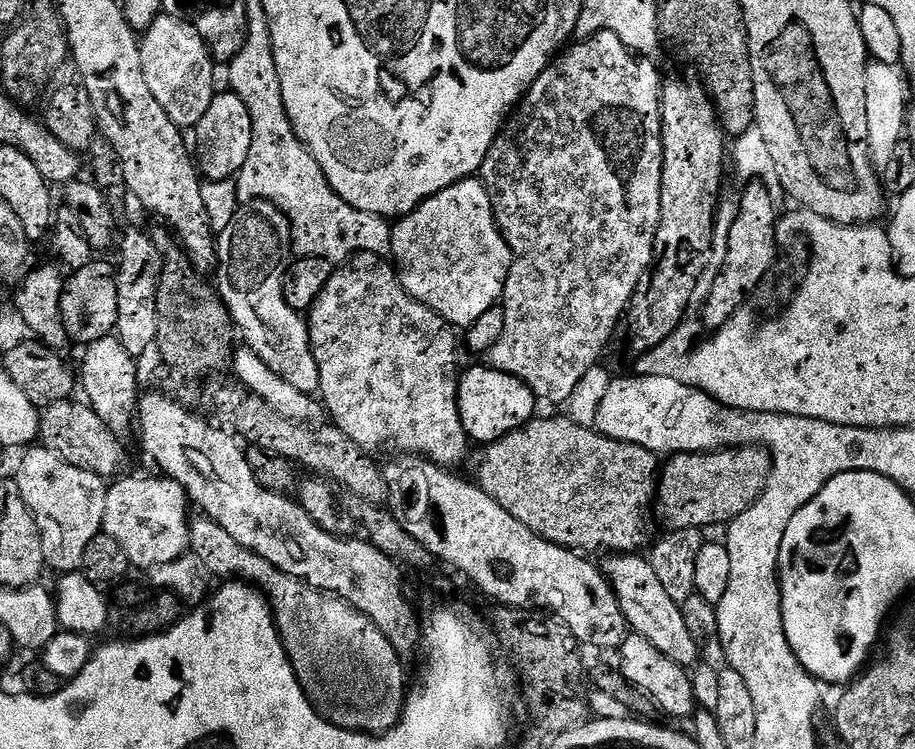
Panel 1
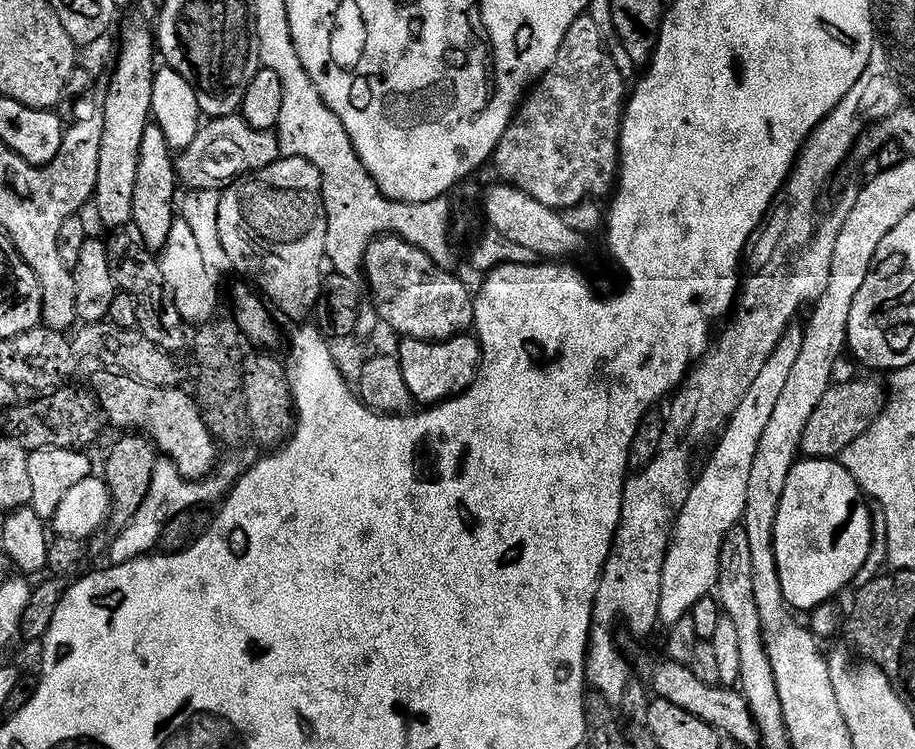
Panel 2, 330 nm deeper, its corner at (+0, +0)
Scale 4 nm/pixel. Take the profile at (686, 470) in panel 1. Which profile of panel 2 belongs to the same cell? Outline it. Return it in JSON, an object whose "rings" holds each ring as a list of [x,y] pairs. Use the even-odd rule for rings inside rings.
{"rings":[[[852,380],[849,384],[833,383],[822,394],[822,402],[814,410],[802,434],[800,451],[808,458],[838,458],[880,416],[886,403],[886,392],[872,380]]]}

